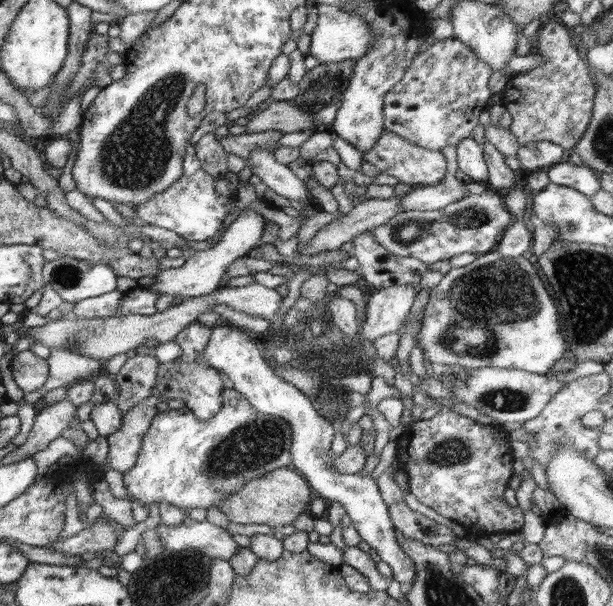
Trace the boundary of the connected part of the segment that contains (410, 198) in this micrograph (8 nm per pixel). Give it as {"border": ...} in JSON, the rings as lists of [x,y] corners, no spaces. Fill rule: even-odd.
{"border":[[[447,146],[441,152],[446,156],[446,175],[435,186],[417,186],[406,196],[400,196],[402,210],[435,210],[445,208],[449,203],[461,200],[469,194],[466,183],[455,178],[457,169],[456,148]]]}

